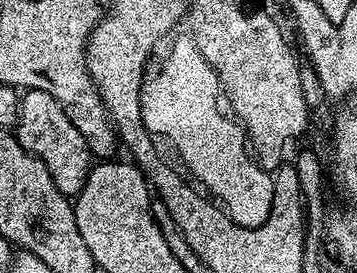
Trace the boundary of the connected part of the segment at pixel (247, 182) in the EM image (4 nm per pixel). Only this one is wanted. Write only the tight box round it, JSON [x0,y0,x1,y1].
[141,35,275,229]

